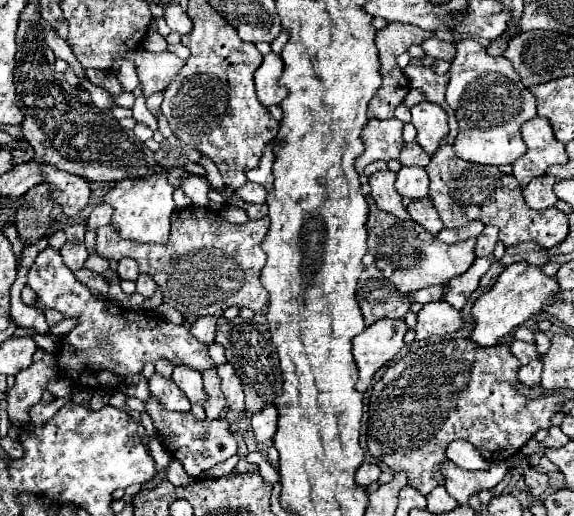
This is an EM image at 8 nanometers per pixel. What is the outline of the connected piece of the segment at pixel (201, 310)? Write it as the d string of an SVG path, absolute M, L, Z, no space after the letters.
M189 205L175 209L171 215L171 233L165 245L137 245L121 239L111 225L97 229L97 251L105 259L119 261L121 257L133 257L139 263L139 271L149 273L153 281L163 289L165 303L175 307L187 317L215 315L227 307L249 307L263 311L269 303L269 293L259 283L259 271L265 265L265 253L259 247L269 229L269 219L249 219L243 225L233 225L221 217L221 213Z

